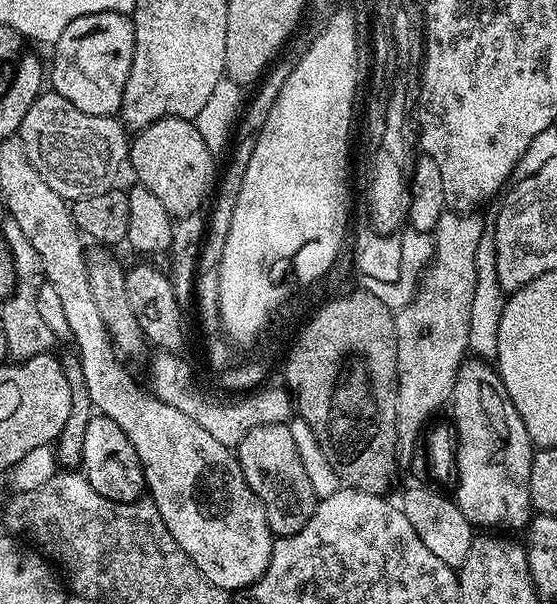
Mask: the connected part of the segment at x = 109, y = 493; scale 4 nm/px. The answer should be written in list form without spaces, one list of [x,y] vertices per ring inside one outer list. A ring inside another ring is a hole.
[[[96,414],[85,429],[81,471],[86,475],[89,485],[93,485],[93,489],[97,489],[101,497],[111,499],[114,503],[131,505],[144,498],[143,470],[137,453],[129,437],[125,437],[122,429],[104,415]]]

